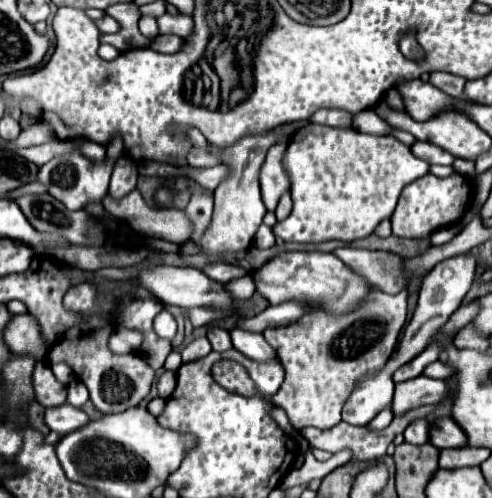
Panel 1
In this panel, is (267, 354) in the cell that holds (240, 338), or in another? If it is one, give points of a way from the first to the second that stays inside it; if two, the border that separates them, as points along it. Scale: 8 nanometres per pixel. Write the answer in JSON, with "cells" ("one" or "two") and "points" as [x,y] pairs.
{"cells":"one","points":[[253,346]]}

